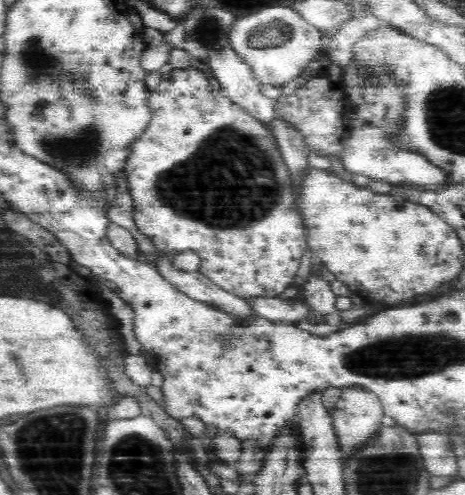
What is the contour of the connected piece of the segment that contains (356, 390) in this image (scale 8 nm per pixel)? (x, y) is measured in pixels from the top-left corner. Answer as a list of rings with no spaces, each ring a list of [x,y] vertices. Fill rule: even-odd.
[[[347,384],[339,391],[340,398],[331,415],[340,447],[347,455],[359,449],[366,436],[375,434],[384,413],[378,395],[361,384]]]

